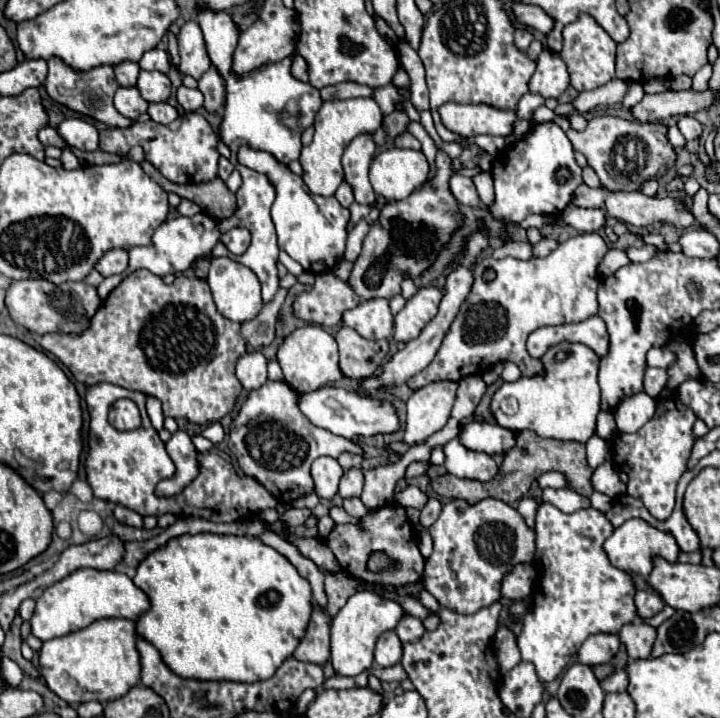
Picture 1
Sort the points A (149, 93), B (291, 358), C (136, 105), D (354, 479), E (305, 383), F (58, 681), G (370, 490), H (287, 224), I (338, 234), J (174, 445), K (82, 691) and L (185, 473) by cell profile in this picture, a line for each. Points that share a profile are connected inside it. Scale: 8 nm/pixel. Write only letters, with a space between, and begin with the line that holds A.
A
B E
C
D
F K
G
H I
J L

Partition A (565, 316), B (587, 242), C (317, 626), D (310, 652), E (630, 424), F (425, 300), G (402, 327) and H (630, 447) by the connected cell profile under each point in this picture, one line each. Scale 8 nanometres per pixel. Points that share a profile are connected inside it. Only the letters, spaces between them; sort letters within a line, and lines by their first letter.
A B
C D
E
F G
H

